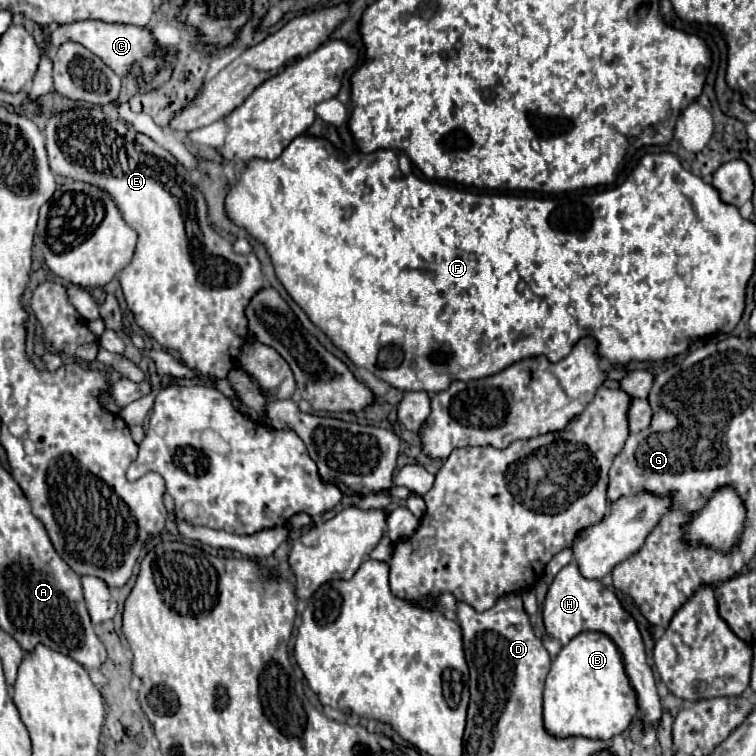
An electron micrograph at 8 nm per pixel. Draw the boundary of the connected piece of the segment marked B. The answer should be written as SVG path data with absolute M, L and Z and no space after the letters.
M581 632L551 662L543 690L545 730L555 738L585 736L609 740L629 728L637 714L637 698L623 668L621 654L609 636Z

